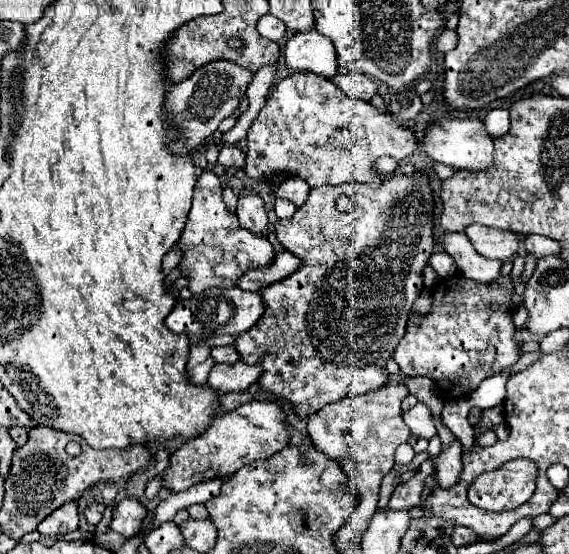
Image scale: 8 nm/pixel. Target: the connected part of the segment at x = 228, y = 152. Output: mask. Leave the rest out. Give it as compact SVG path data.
M223 145L221 151L219 151L219 165L223 165L225 169L227 167L243 169L243 165L245 165L245 153L241 149L237 149L237 147Z

